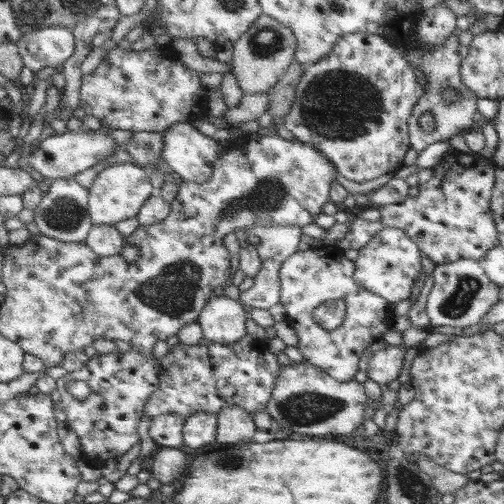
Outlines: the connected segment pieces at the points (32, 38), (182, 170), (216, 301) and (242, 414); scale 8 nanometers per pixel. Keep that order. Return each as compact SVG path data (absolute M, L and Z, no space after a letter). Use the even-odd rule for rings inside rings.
M52 26L24 35L17 46L25 66L39 73L70 61L76 55L77 39L72 29Z
M192 121L173 124L166 132L164 160L186 181L203 183L214 174L219 142L200 133Z
M223 295L208 300L208 305L200 313L198 321L204 339L218 344L232 344L246 334L244 320L246 320L244 306Z
M228 405L220 409L218 416L218 435L216 442L229 446L246 442L256 434L256 426L250 413L240 405Z

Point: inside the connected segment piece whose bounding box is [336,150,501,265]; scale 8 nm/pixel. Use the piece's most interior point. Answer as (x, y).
(450, 219)

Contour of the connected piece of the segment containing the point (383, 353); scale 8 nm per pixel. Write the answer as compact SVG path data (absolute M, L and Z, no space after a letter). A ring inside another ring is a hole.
M380 344L372 349L369 356L367 375L370 380L380 384L389 384L396 380L404 364L405 349L402 345Z

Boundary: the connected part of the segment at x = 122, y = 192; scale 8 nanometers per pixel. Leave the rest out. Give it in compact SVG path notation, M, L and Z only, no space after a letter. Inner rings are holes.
M123 163L102 171L91 190L90 212L95 224L118 224L123 220L137 217L147 200L158 189L154 188L150 172L136 163Z

